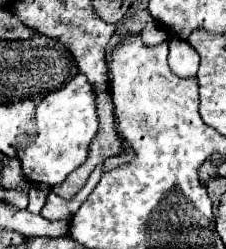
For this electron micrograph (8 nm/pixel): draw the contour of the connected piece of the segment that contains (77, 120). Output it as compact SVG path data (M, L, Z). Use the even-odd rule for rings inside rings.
M77 73L67 85L45 95L37 105L35 119L37 119L39 135L31 137L29 141L21 139L19 161L23 167L23 175L31 183L47 183L53 187L57 183L63 183L73 169L85 163L87 147L99 127L99 119L95 113L93 87L85 79L85 75Z

